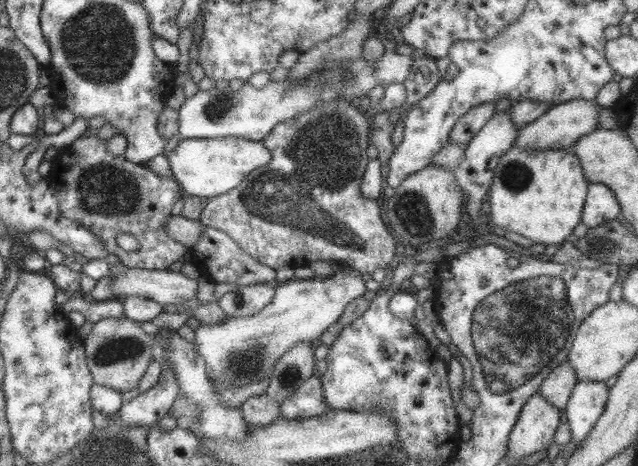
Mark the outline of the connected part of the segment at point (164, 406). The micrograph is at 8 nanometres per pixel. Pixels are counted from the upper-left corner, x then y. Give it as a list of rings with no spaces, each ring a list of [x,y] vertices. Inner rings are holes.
[[[160,363],[159,379],[150,388],[140,391],[137,396],[129,401],[123,402],[118,409],[117,415],[121,421],[128,426],[149,426],[155,425],[158,419],[161,419],[168,413],[168,409],[172,406],[173,400],[179,395],[179,384],[176,380],[175,370],[167,363]]]

